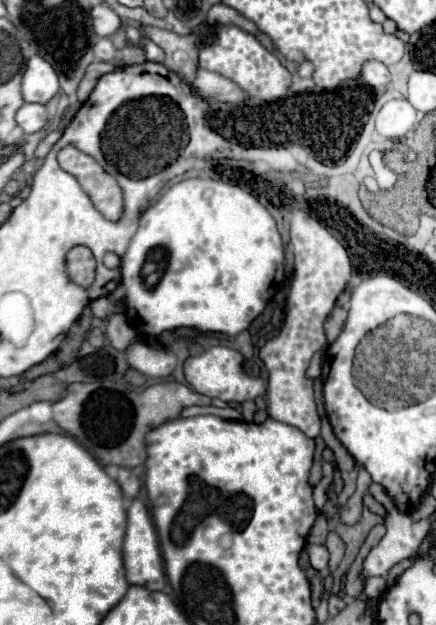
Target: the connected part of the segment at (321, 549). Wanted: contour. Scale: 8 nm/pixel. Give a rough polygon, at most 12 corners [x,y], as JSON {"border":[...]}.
{"border":[[307,546],[309,564],[323,572],[327,570],[329,552],[325,546]]}

